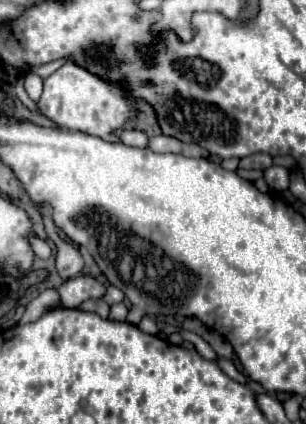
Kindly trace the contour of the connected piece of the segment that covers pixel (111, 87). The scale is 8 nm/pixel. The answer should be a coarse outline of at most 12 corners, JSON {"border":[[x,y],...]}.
{"border":[[74,61],[44,79],[42,115],[100,139],[138,115],[126,83]]}

